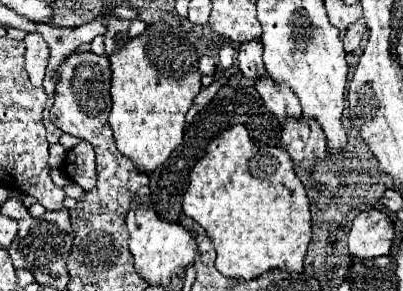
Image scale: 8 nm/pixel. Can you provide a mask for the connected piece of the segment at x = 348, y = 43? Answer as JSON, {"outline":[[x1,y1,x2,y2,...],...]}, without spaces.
{"outline":[[363,18,357,20,355,24,351,24,351,26,347,28,345,38,343,38,343,42,345,42,345,52,353,52,353,50,359,46,359,42,361,42,365,30,367,30,367,24,365,24]]}

